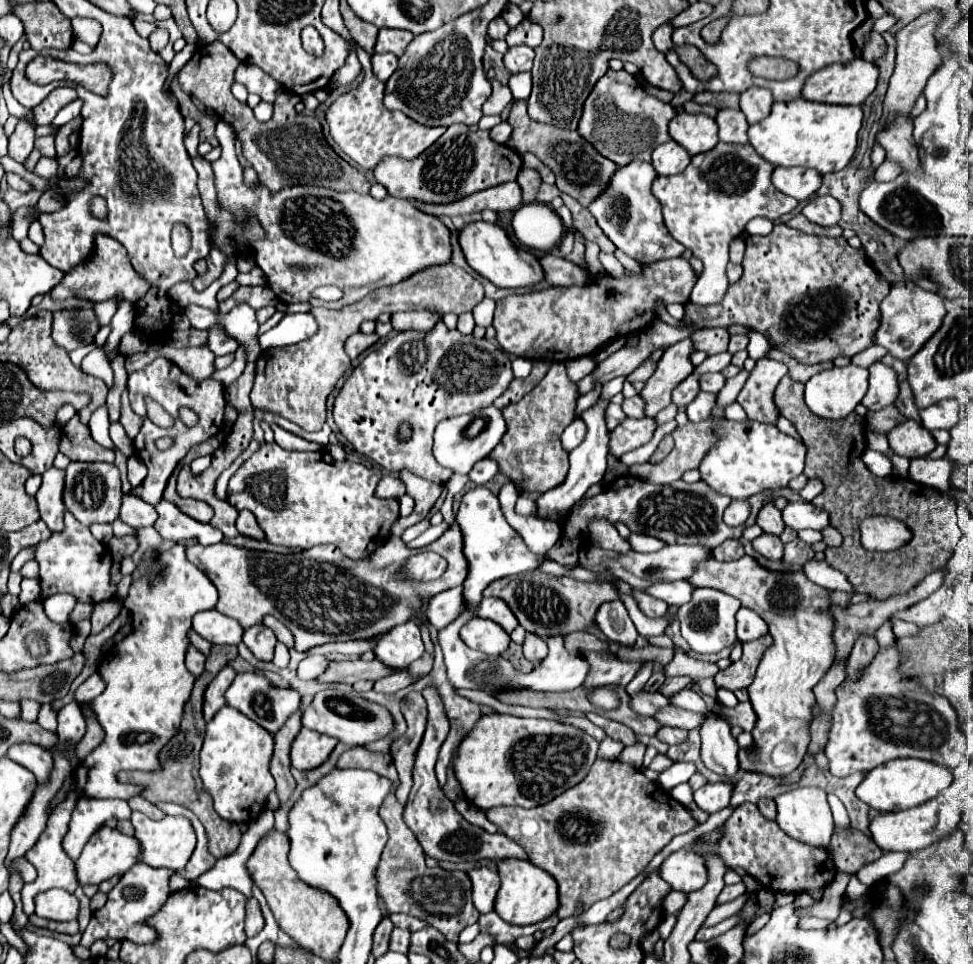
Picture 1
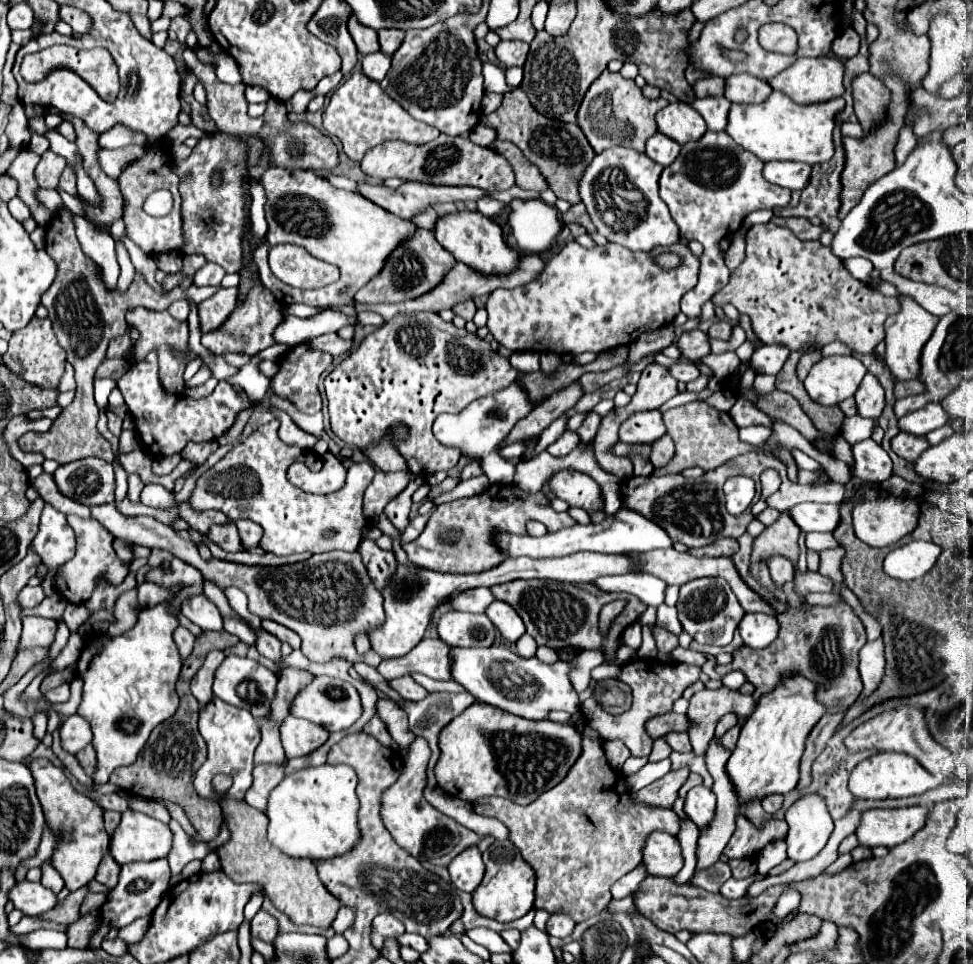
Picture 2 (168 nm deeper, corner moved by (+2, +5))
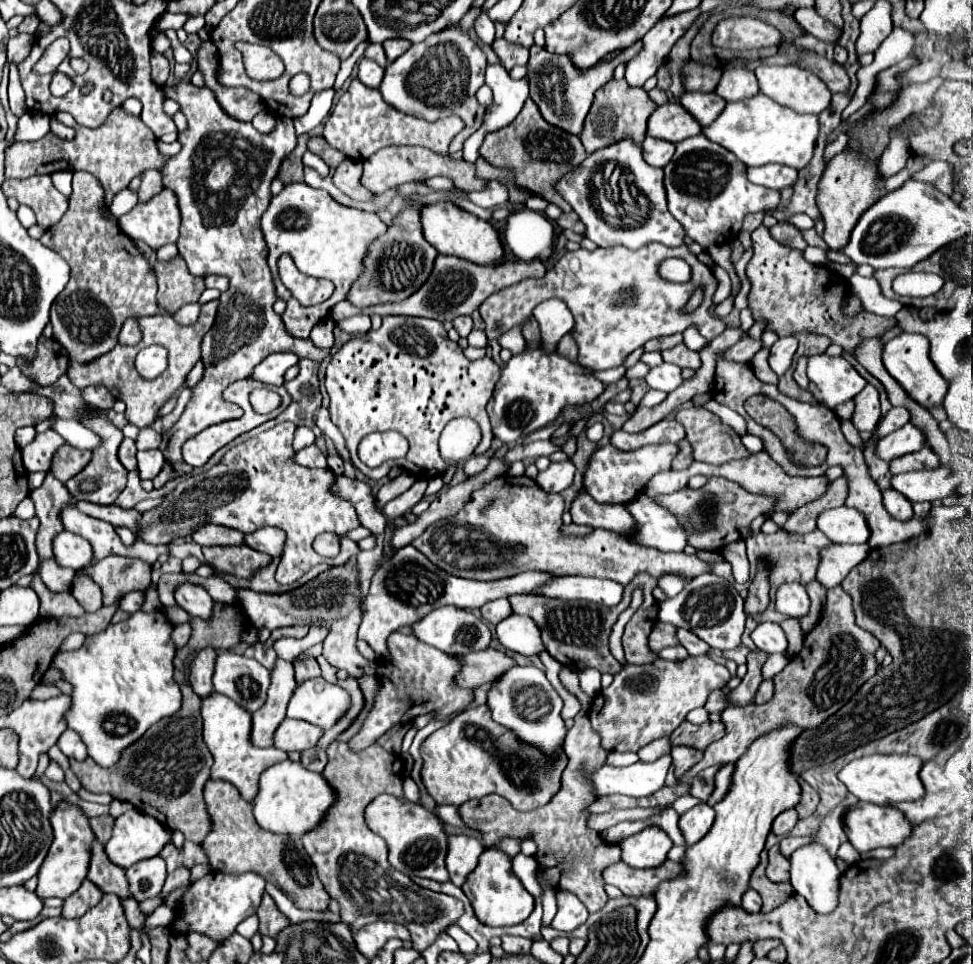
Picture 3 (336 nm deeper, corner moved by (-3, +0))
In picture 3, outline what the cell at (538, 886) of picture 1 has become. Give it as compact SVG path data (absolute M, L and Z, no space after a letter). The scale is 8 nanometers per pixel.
M486 848L482 852L482 858L478 858L478 866L474 868L474 874L470 874L470 882L466 882L462 890L468 896L478 920L486 926L520 924L534 910L532 894L522 886L522 882L512 872L512 858L498 848Z

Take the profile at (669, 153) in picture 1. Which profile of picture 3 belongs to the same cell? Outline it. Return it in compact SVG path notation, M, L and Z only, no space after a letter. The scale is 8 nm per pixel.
M652 136L644 138L642 148L644 148L644 160L656 168L664 168L674 154L674 144L666 140L654 140Z

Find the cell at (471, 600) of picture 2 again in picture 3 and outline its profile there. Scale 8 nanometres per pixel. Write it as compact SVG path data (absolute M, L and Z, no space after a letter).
M498 598L498 600L492 600L492 602L486 602L482 606L482 616L488 624L496 626L498 622L502 622L504 618L508 618L512 614L512 608L510 608L510 602L508 598Z

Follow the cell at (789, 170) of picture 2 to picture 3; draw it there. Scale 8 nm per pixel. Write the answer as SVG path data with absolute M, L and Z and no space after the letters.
M766 164L758 168L748 168L748 180L772 190L790 188L798 178L798 170L782 164Z

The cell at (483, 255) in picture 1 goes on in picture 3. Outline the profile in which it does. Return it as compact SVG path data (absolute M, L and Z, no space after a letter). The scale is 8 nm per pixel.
M452 202L426 204L420 212L420 220L422 220L424 238L440 254L460 256L464 260L478 262L478 264L494 264L494 262L500 262L502 256L504 256L504 250L502 250L502 244L500 244L500 238L498 238L496 230L486 220L480 220L478 216L458 208Z

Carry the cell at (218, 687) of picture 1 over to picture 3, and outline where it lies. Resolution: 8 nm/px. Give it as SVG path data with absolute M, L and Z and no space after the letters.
M204 648L198 652L190 666L190 684L192 690L200 696L206 698L212 694L212 674L214 674L214 662L216 662L216 650L214 648Z

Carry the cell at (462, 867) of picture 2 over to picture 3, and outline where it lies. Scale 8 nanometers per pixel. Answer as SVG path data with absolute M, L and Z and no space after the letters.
M448 834L448 838L450 838L450 850L446 854L446 868L450 872L452 882L456 886L462 886L468 874L478 864L484 846L478 838L468 834Z

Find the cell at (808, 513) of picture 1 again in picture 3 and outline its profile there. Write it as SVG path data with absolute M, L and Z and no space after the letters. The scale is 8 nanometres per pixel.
M848 506L822 512L818 528L836 544L864 544L870 538L866 516Z

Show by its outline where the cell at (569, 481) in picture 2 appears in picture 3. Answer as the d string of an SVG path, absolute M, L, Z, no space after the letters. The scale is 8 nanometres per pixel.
M578 494L570 508L572 520L590 528L604 528L620 536L630 538L634 534L634 516L628 514L624 506L616 504L598 504L590 494Z

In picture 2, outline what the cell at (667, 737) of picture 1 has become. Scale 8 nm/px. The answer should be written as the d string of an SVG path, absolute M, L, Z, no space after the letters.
M667 733L665 741L671 745L673 751L691 751L691 743L689 743L687 733Z

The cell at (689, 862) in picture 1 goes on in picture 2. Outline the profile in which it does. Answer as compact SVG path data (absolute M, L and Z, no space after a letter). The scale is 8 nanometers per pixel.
M659 831L649 835L643 849L643 861L649 873L669 879L675 877L683 869L683 855L677 837Z

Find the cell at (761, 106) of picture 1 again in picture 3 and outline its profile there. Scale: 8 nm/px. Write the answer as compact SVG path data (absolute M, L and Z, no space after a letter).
M728 68L728 70L724 70L714 92L720 98L724 98L726 102L736 102L736 100L756 96L758 82L756 82L754 72L750 72L746 68Z

